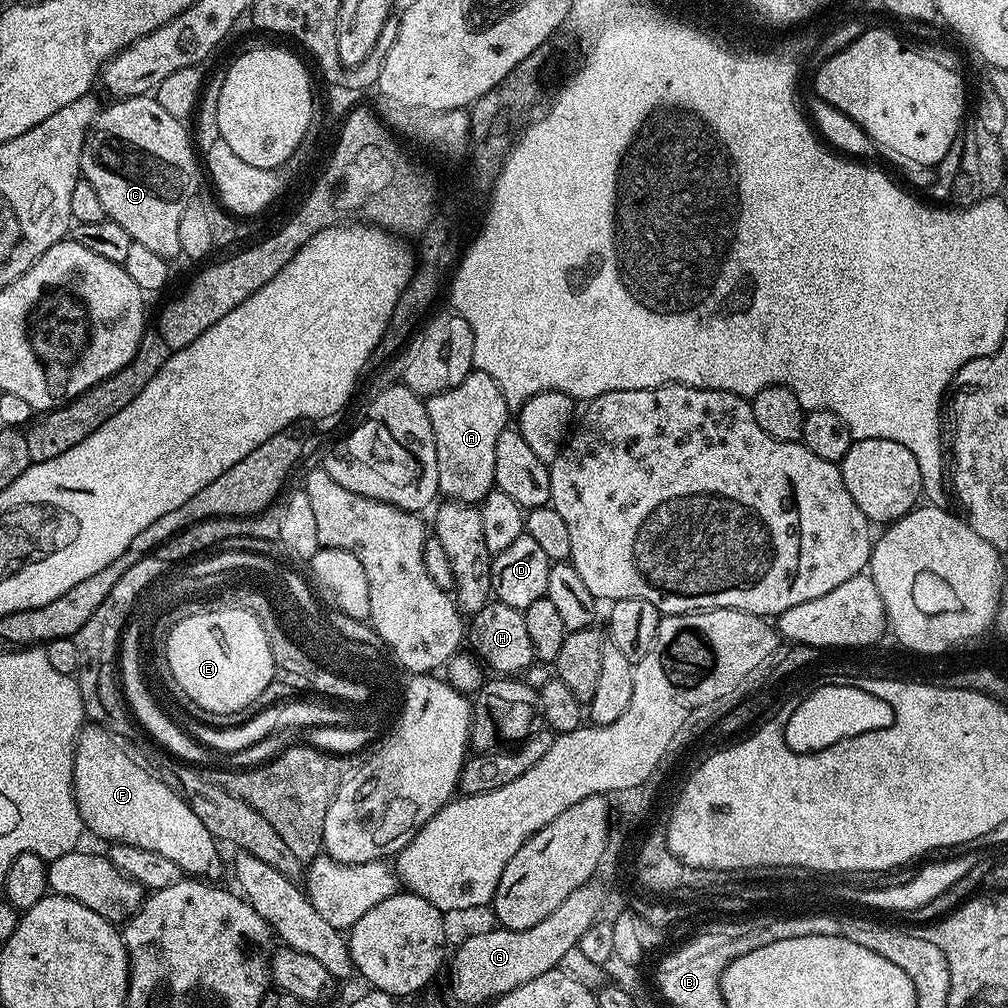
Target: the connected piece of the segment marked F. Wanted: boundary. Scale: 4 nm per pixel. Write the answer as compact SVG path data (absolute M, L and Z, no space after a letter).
M88 726L76 738L76 757L74 758L74 774L72 789L76 795L78 814L82 818L85 829L89 833L101 836L107 842L142 846L142 850L154 850L154 854L162 854L162 858L170 858L180 868L181 873L192 878L216 878L220 872L220 856L216 853L218 841L213 837L201 818L194 814L185 797L172 788L151 777L142 767L136 766L123 753L119 743L111 733L100 726Z

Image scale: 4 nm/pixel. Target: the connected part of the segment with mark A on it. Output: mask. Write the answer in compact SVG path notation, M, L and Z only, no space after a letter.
M473 370L462 382L458 382L458 386L454 386L450 390L440 392L436 396L429 396L426 400L428 406L428 417L430 418L430 426L434 430L434 446L438 450L438 486L440 487L439 495L448 500L459 500L461 504L479 505L481 501L487 498L489 492L494 488L496 479L494 478L494 446L498 446L498 434L502 434L504 429L509 427L510 409L507 400L504 399L502 390L498 386L498 382L494 382L494 378L490 378L490 374L485 372L477 372Z

